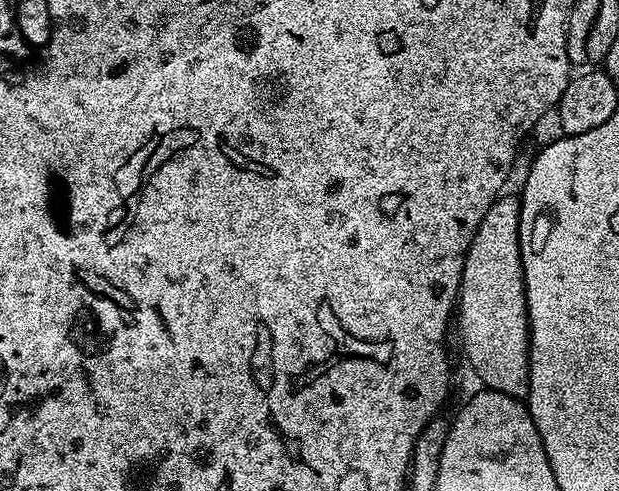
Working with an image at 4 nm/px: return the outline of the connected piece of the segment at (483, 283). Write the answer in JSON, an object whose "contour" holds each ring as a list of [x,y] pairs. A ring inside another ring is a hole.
{"contour":[[[502,193],[491,208],[487,208],[487,216],[483,216],[483,224],[479,224],[465,254],[461,292],[457,295],[455,307],[455,326],[461,329],[465,358],[485,381],[482,383],[490,390],[525,400],[529,397],[529,309],[525,303],[525,277],[521,263],[521,199],[516,193],[509,193]]]}

